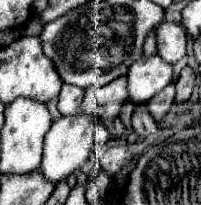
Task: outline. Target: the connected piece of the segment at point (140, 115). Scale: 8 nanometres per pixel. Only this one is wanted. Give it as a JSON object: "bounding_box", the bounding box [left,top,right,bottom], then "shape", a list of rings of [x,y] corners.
{"bounding_box":[133,104,159,138],"shape":[[[137,104],[135,106],[135,112],[133,112],[133,130],[141,138],[147,138],[147,136],[159,132],[159,126],[157,126],[155,118],[147,110],[147,104]]]}

